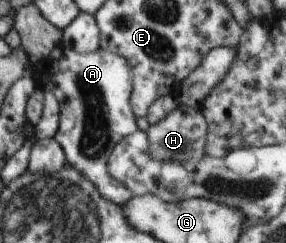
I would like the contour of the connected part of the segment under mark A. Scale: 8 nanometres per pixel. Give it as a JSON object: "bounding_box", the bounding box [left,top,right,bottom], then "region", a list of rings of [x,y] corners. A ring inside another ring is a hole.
{"bounding_box":[46,45,138,207],"region":[[[61,45],[55,46],[51,50],[46,61],[51,66],[49,88],[61,104],[59,128],[54,138],[62,146],[66,162],[97,187],[99,196],[122,207],[132,197],[132,194],[126,186],[117,182],[108,173],[108,158],[113,152],[114,146],[117,146],[122,138],[138,130],[137,119],[135,119],[136,116],[130,105],[130,96],[133,92],[133,68],[121,55],[103,49],[92,53],[80,53],[73,49],[66,51]],[[67,109],[73,111],[75,118],[68,118]]]}

